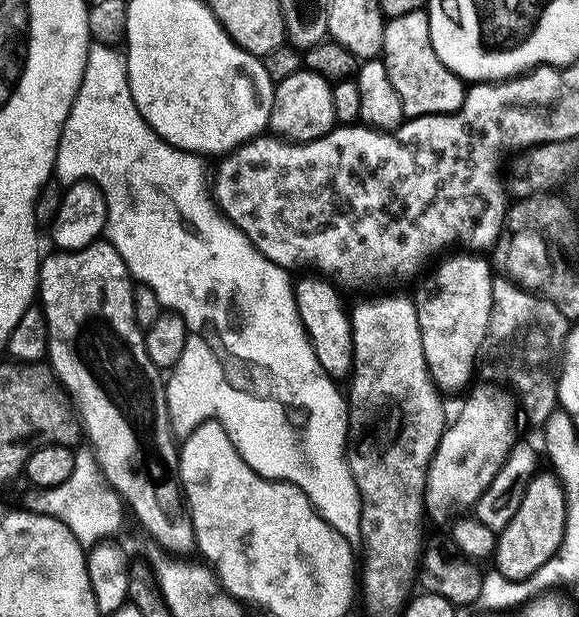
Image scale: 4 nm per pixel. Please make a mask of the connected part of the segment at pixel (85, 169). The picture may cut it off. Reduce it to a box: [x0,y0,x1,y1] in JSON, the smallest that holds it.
[54,44,362,543]

